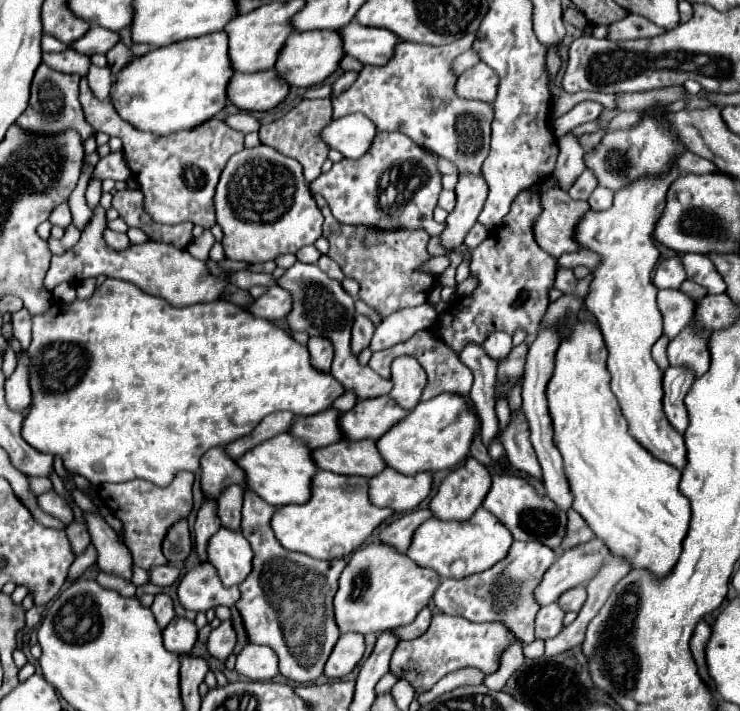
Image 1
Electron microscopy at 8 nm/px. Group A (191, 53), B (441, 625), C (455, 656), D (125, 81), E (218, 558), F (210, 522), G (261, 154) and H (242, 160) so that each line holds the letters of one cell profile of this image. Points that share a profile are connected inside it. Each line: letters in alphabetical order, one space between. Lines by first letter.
A D
B C
E
F
G H

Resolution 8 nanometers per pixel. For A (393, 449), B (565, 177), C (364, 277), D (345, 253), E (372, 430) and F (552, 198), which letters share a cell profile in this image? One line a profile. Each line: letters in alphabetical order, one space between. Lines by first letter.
A
B
C D
E
F

